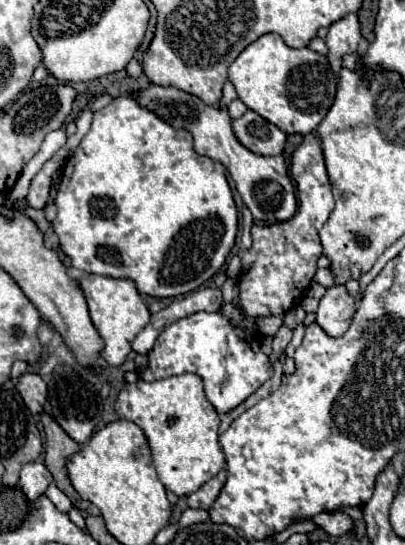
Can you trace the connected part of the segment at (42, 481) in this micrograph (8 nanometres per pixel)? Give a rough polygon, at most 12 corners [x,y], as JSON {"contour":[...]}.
{"contour":[[35,463],[21,469],[19,485],[29,501],[51,485],[49,475],[35,475]]}

